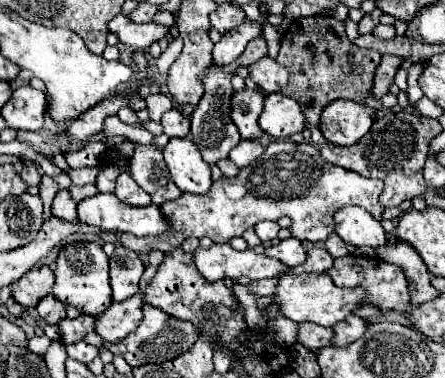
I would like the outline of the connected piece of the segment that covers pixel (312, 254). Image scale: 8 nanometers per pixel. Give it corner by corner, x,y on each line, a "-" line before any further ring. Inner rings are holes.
311,248
309,252
307,252
307,260
303,262
303,264
299,264
299,266
295,266
295,268
291,268
289,272
291,274
311,274
311,272
325,272
325,270
329,270
331,268
331,264
333,264
333,258
331,258
331,254
325,250
325,248

